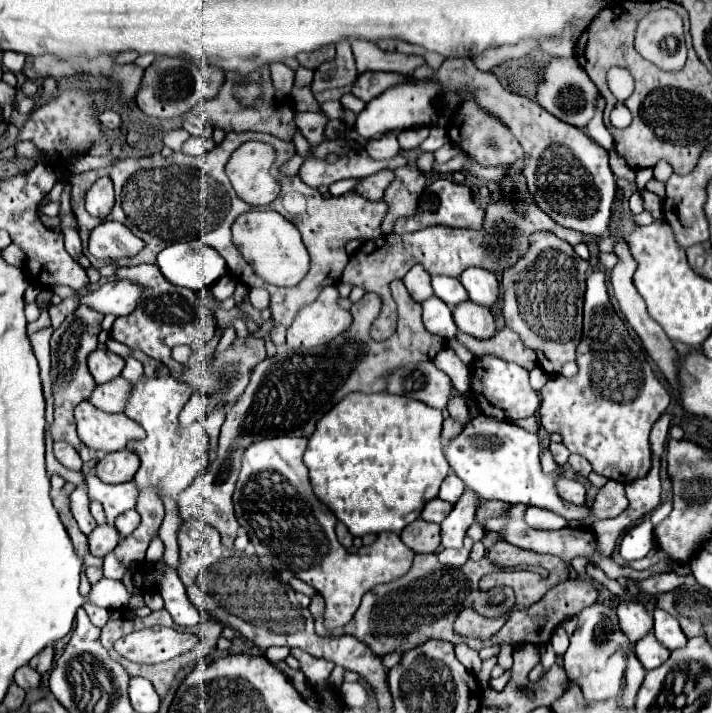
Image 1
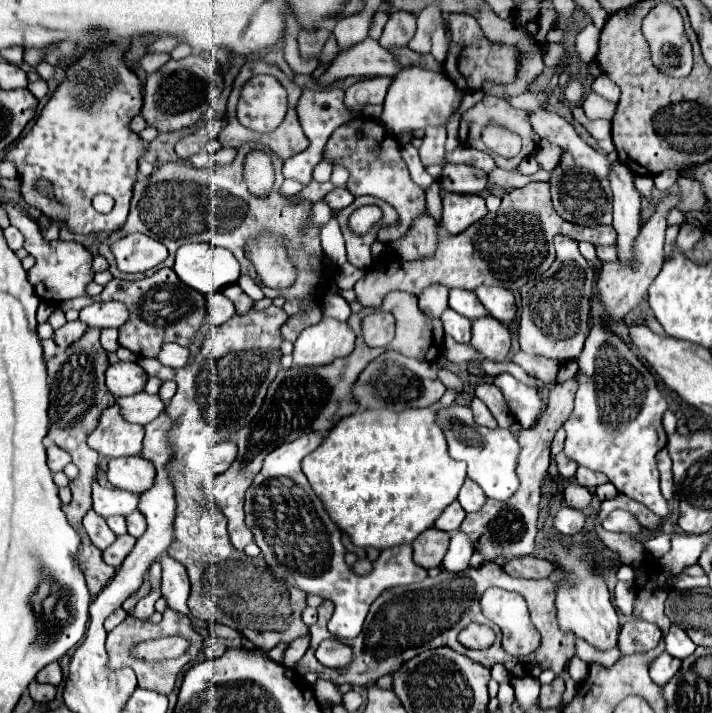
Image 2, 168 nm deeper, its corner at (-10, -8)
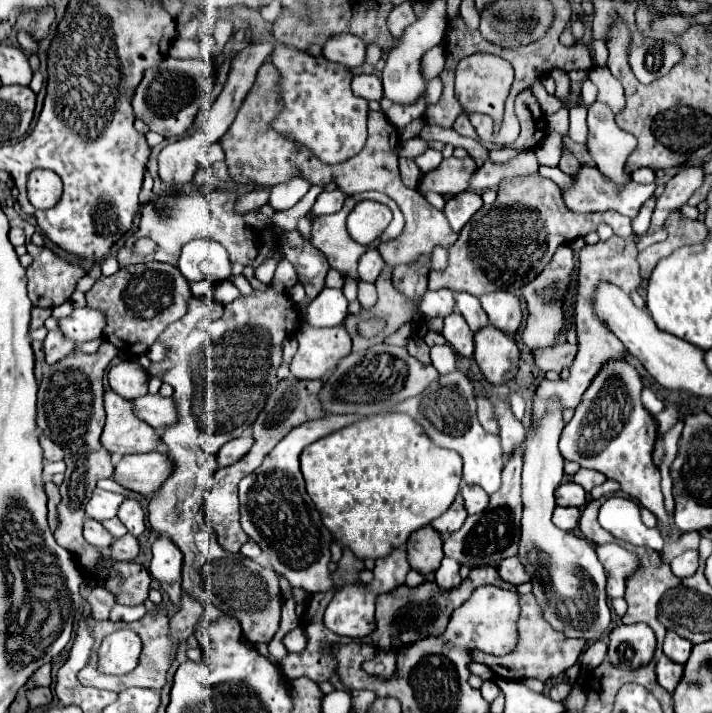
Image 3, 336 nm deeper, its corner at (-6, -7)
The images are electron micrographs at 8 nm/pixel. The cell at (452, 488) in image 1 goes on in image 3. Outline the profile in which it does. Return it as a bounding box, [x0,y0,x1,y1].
[461,485,489,513]

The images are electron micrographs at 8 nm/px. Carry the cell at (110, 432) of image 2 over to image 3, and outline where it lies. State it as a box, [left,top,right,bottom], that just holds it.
[101,391,159,453]

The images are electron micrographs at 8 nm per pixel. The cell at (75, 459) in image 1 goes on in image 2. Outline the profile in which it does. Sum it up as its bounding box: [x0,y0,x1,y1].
[47,444,71,472]

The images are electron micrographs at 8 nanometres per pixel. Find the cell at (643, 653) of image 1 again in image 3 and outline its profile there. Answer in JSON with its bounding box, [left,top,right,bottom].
[655,655,683,691]

